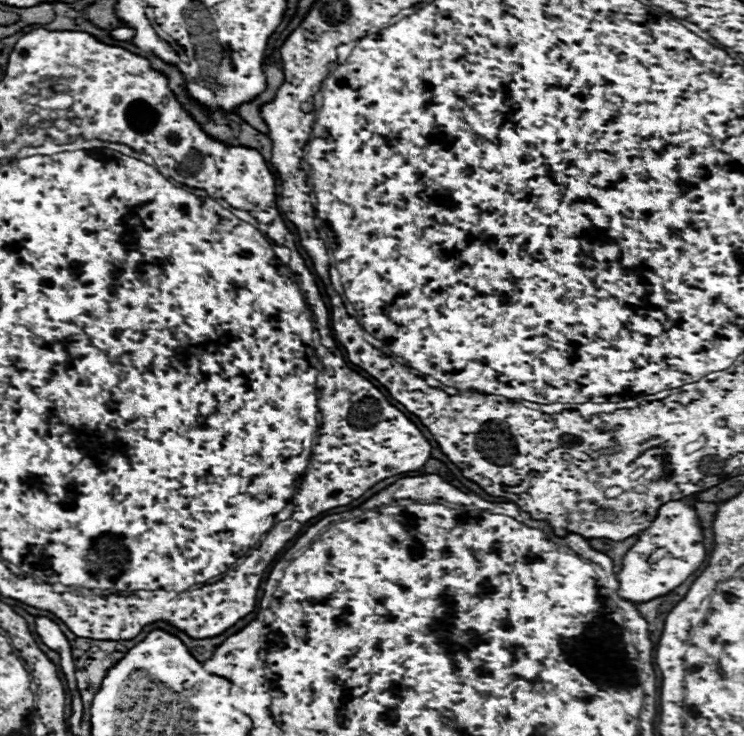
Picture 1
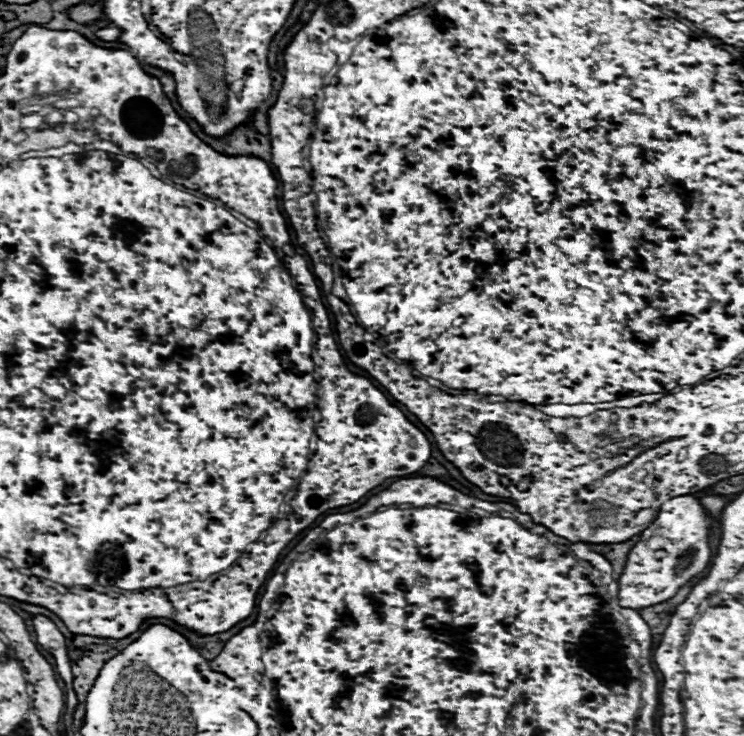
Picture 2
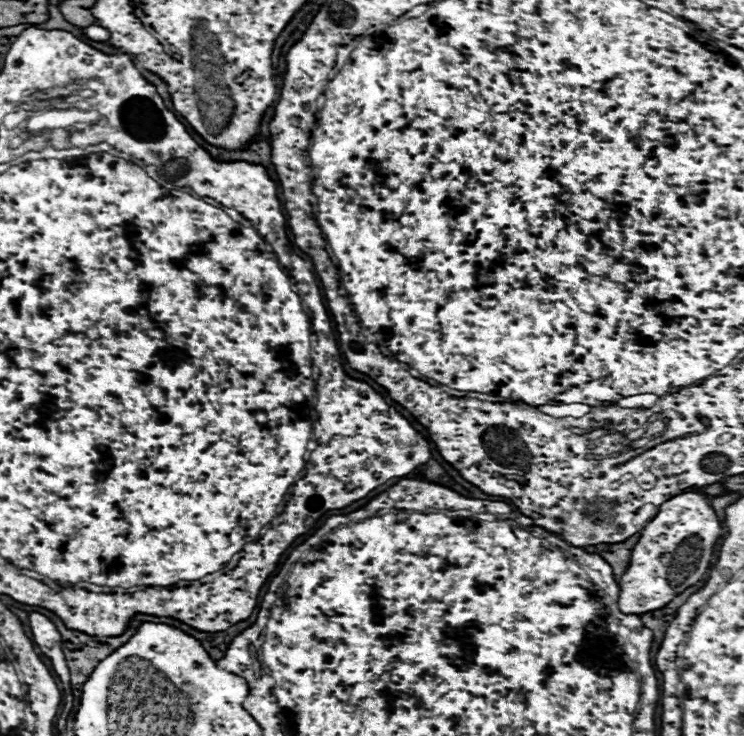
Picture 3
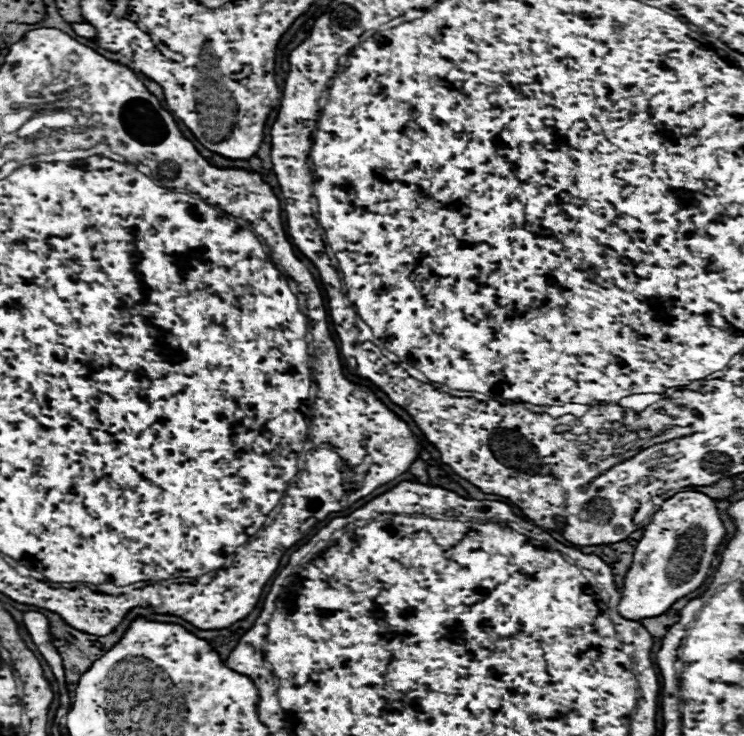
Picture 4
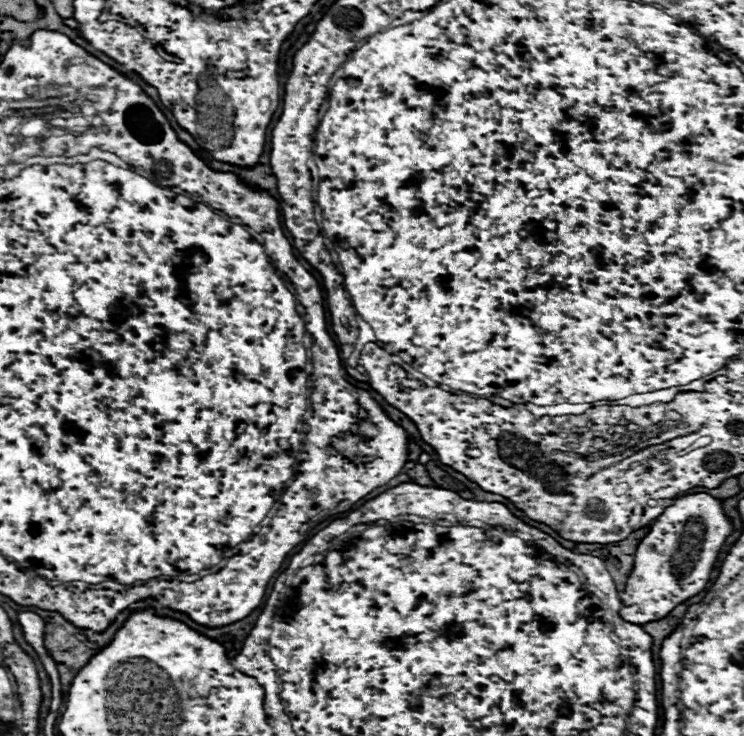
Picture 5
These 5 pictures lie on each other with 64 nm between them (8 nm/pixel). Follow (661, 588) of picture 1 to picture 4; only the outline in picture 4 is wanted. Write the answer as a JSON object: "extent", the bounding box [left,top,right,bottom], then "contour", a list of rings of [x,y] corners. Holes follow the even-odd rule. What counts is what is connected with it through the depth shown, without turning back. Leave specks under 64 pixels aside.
{"extent":[618,492,724,620],"contour":[[[682,492],[672,496],[660,506],[642,532],[630,572],[626,572],[618,612],[628,620],[660,616],[678,598],[700,588],[708,578],[716,548],[724,536],[724,524],[718,516],[716,502],[710,496],[702,492]]]}

